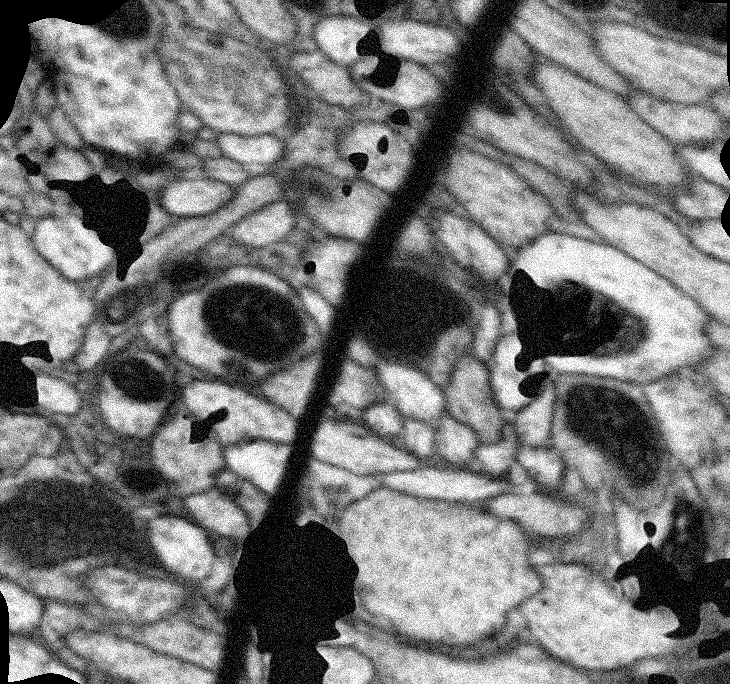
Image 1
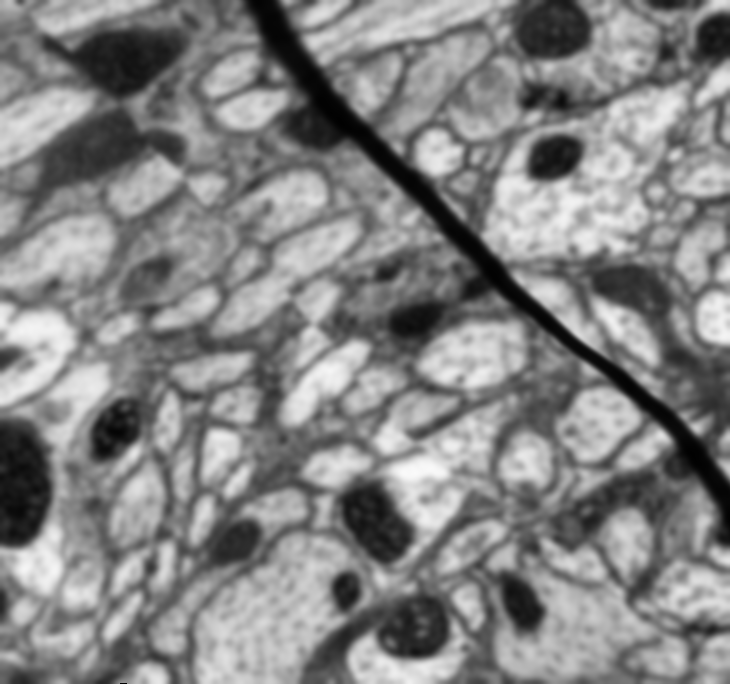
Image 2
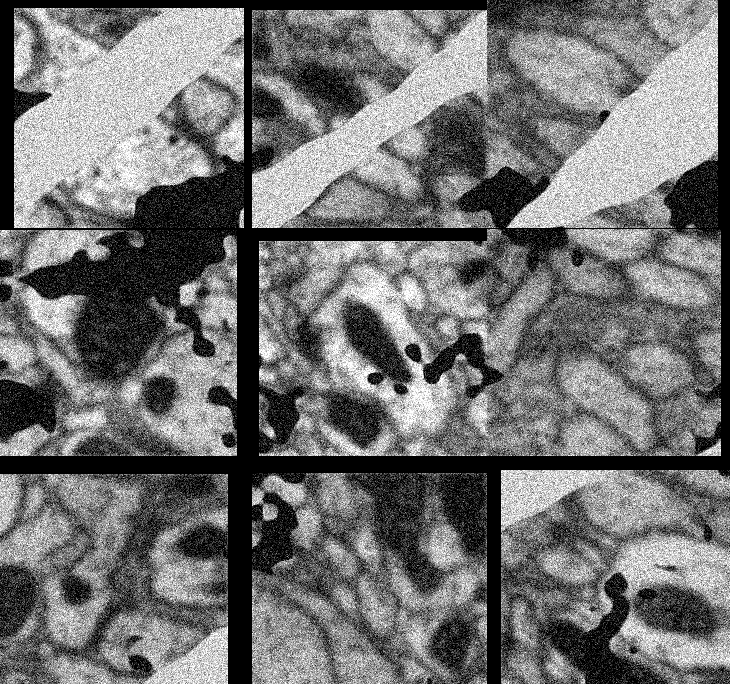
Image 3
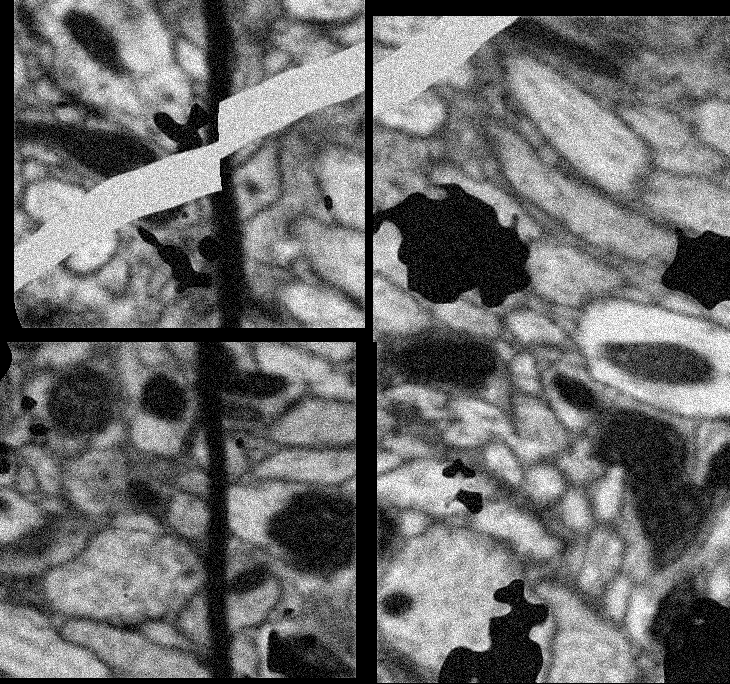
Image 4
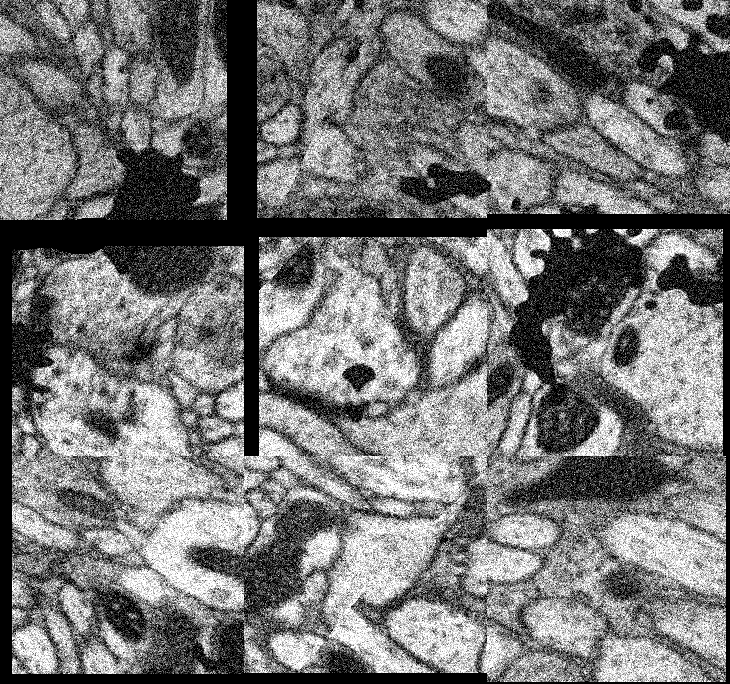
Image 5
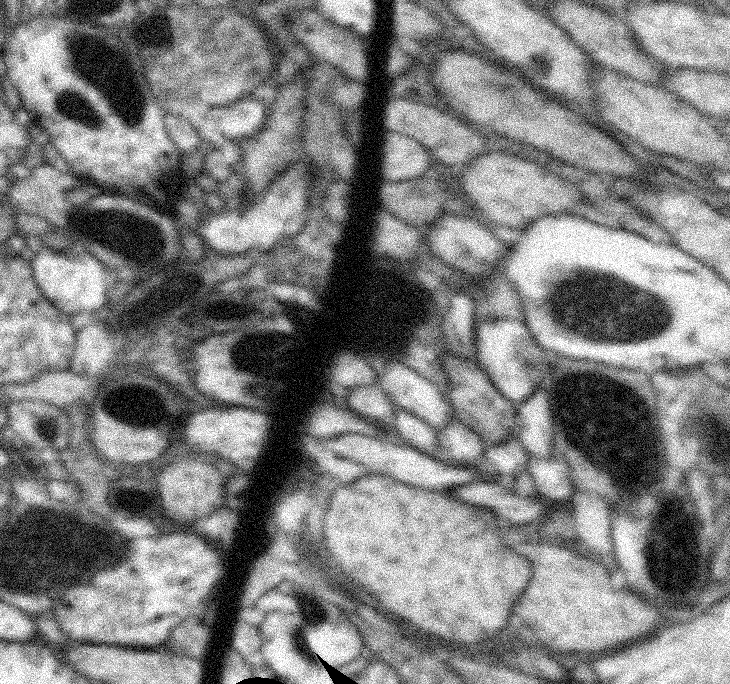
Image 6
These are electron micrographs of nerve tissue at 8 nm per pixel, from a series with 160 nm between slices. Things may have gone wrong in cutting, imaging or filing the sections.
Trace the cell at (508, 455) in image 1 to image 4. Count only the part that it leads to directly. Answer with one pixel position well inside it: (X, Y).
(572, 507)

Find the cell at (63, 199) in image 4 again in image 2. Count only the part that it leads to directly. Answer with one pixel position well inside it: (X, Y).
(718, 319)

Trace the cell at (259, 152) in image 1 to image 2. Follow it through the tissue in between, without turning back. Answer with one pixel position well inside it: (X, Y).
(437, 154)

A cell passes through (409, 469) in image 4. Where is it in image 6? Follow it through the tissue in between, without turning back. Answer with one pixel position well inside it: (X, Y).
(405, 464)

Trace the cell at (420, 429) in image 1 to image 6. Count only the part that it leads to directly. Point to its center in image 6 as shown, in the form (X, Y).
(422, 438)

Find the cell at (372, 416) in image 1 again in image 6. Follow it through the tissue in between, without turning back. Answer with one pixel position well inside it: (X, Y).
(371, 403)

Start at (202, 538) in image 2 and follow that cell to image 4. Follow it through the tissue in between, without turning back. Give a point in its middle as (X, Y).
(542, 481)

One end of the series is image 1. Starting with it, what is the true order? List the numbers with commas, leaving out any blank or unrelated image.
1, 6, 4, 3, 5, 2

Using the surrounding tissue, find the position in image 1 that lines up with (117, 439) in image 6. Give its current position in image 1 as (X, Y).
(121, 407)

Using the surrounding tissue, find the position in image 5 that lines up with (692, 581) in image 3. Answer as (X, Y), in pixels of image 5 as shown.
(204, 528)

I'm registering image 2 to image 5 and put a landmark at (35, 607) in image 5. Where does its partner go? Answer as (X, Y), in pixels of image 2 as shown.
(229, 389)

